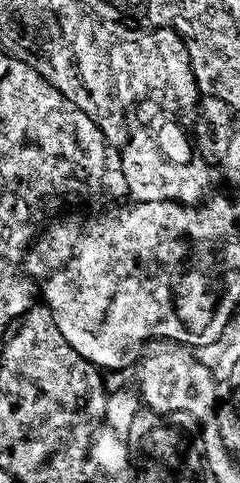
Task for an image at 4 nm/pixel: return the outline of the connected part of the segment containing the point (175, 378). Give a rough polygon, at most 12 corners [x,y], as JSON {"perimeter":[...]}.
{"perimeter":[[182,346],[141,357],[149,411],[183,412],[216,444],[216,381]]}

